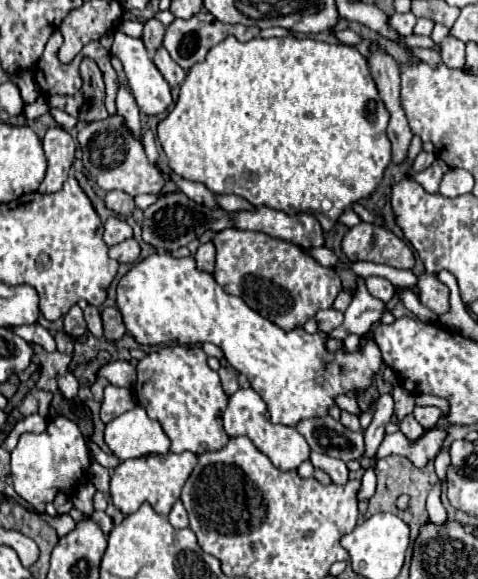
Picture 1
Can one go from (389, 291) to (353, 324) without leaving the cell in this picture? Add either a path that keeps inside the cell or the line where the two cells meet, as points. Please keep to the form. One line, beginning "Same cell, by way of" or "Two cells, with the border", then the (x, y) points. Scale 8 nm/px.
Two cells, with the border (365, 279), (366, 287), (369, 289), (369, 292), (375, 298), (378, 298), (379, 300), (382, 300), (385, 303)

